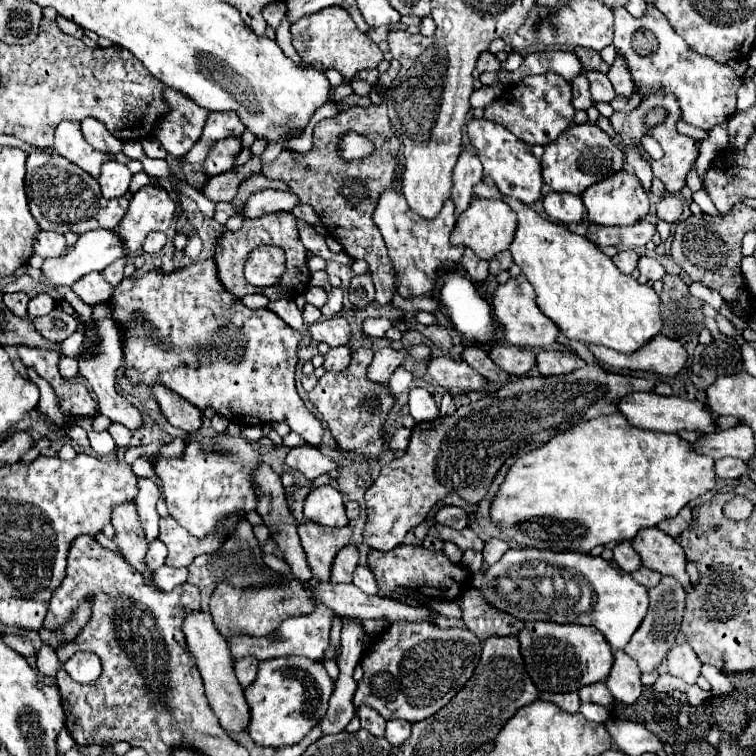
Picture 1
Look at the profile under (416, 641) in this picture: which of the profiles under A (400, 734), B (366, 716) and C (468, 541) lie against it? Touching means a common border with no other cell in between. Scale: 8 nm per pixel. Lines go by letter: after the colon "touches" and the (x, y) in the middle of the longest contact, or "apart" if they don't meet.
A: touches (400, 719)
B: touches (373, 708)
C: apart

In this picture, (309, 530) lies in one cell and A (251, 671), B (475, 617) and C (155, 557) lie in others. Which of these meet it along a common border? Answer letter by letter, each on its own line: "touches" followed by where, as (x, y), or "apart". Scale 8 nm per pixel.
A: apart
B: apart
C: apart

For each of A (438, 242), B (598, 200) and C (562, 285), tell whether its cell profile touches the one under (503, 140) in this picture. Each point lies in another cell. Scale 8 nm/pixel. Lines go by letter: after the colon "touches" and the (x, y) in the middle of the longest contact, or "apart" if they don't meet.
A: apart
B: apart
C: touches (504, 194)

